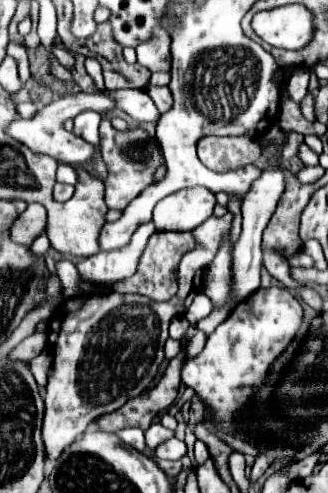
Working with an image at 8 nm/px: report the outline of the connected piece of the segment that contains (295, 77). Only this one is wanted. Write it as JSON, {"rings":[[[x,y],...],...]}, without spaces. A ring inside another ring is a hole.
{"rings":[[[299,66],[295,68],[291,74],[289,74],[289,80],[287,80],[287,94],[299,104],[303,100],[303,96],[307,94],[307,84],[309,84],[309,76],[311,76],[311,70],[305,68],[305,66]]]}

